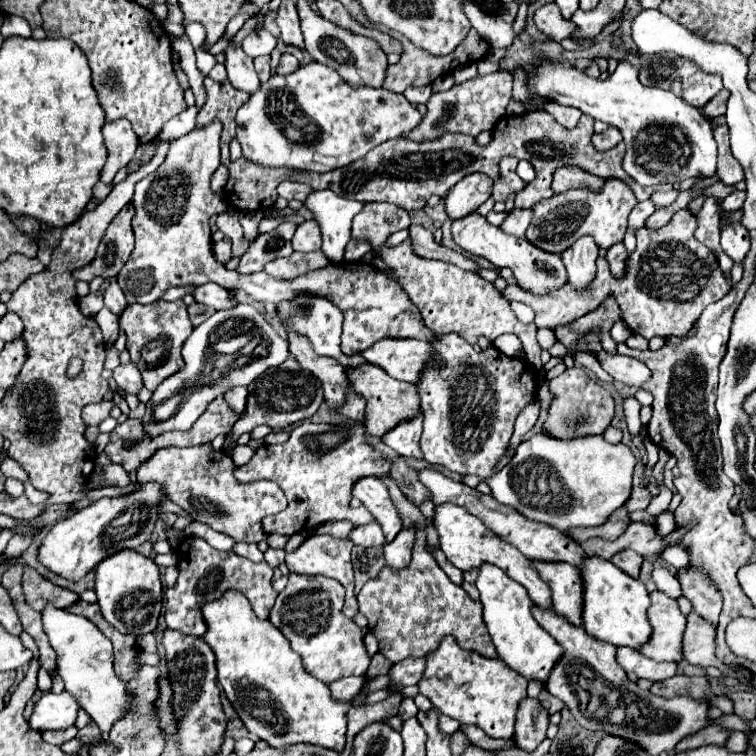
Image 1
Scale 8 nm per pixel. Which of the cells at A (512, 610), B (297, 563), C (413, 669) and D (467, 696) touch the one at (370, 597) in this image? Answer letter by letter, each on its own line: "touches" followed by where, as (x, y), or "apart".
A: touches (487, 630)
B: touches (358, 603)
C: touches (409, 657)
D: touches (461, 648)

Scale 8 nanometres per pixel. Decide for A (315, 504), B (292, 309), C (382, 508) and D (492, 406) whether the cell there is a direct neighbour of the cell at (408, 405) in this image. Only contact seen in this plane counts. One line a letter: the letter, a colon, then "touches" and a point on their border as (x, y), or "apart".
A: touches (365, 423)
B: touches (357, 366)
C: apart
D: touches (419, 397)

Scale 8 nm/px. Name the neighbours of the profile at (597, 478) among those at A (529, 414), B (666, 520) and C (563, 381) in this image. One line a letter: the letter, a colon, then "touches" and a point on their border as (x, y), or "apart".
A: touches (511, 459)
B: apart
C: touches (569, 439)

